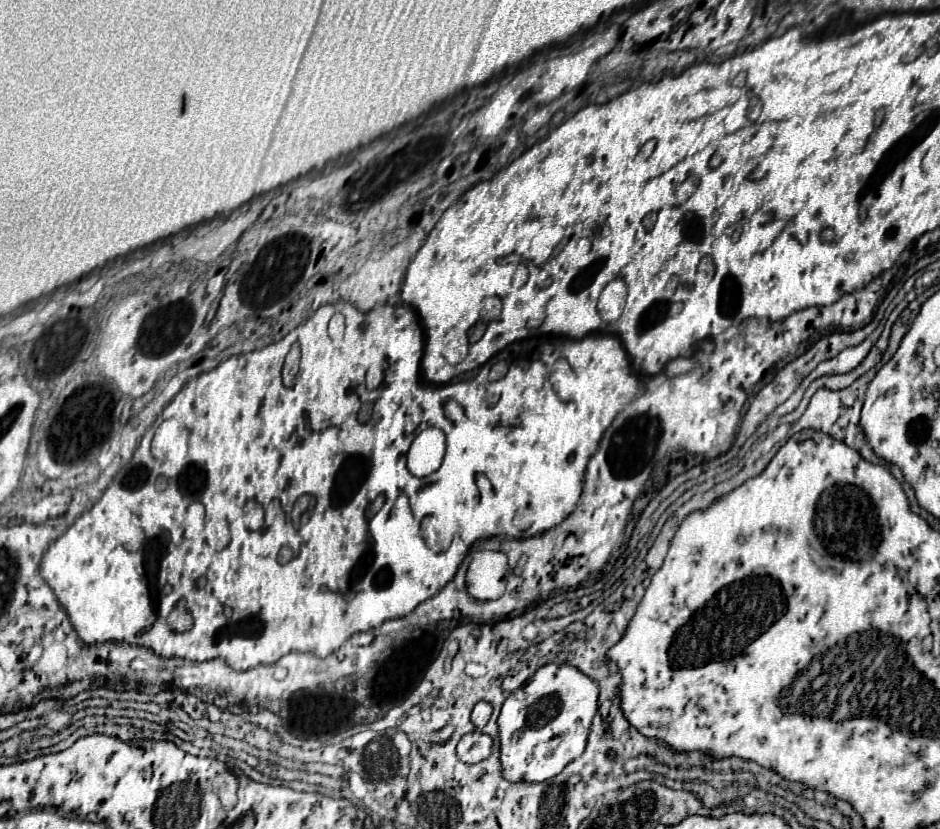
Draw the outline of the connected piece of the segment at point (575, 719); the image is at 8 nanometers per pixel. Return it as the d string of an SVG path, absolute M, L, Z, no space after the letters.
M568 663L542 665L502 705L498 727L504 777L512 783L552 779L564 769L564 765L582 755L596 709L596 681Z

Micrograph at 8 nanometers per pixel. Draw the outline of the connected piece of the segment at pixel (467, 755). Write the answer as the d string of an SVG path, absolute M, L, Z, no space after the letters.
M482 731L466 733L456 747L458 757L470 765L484 761L490 755L490 751L492 751L492 737Z

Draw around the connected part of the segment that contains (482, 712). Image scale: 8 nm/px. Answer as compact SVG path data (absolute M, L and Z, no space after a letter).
M480 701L480 703L476 703L476 707L474 707L474 711L472 711L472 723L474 723L478 729L482 729L482 727L488 723L490 715L492 715L492 705L490 705L488 701Z

